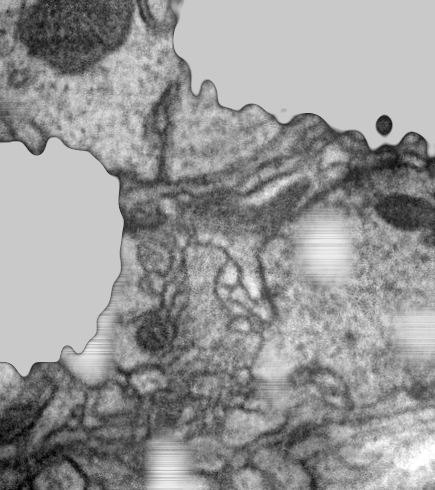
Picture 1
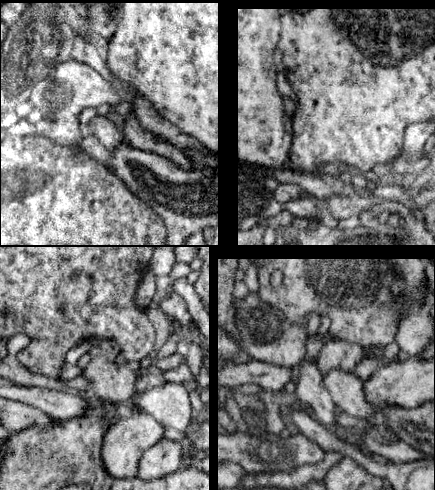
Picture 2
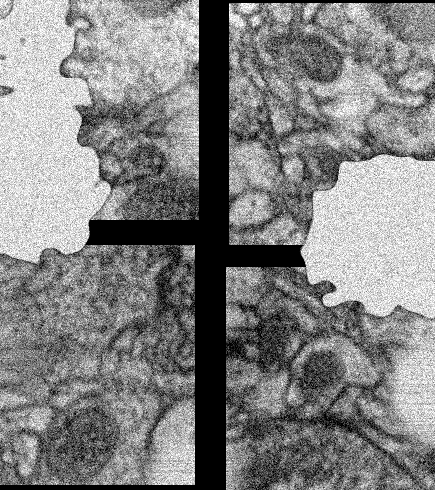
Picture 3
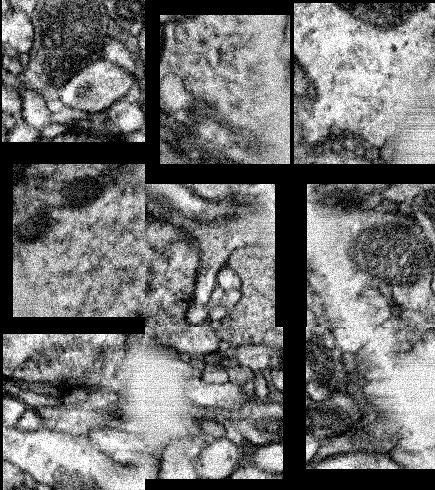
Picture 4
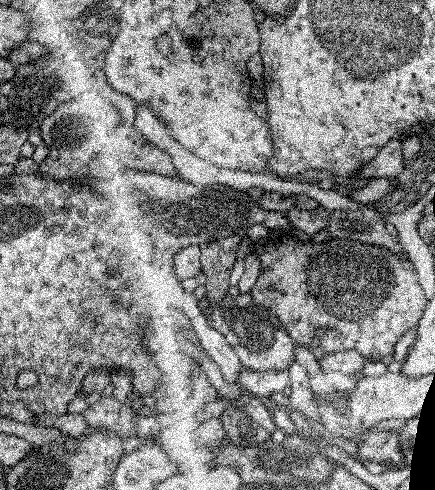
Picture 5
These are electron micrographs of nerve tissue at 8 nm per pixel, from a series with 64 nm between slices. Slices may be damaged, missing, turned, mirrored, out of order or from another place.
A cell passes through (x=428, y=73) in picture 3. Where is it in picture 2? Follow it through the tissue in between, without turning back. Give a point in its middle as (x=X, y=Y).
(x=335, y=355)

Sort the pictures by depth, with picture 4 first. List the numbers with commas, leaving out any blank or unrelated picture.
4, 1, 2, 5, 3

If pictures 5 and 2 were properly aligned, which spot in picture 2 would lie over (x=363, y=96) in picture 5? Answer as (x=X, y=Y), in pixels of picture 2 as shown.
(x=386, y=84)

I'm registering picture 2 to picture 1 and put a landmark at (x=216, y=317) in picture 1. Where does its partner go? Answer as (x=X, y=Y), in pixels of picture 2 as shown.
(x=197, y=294)

